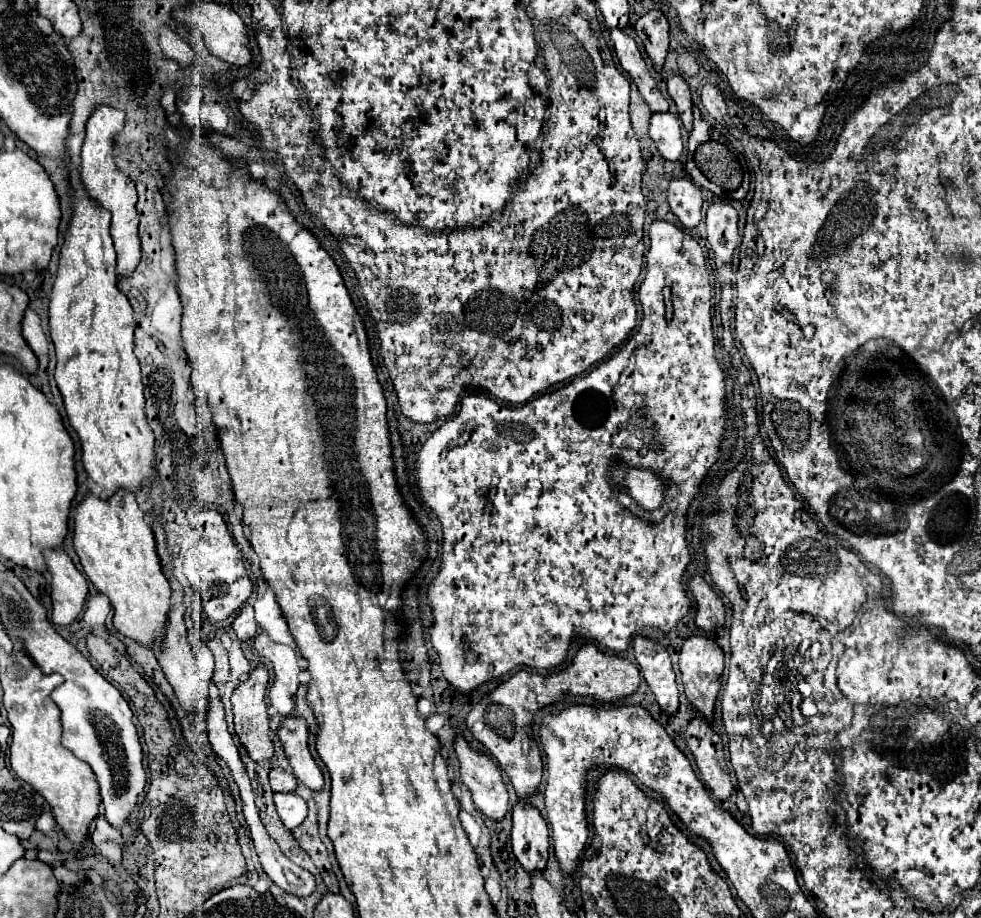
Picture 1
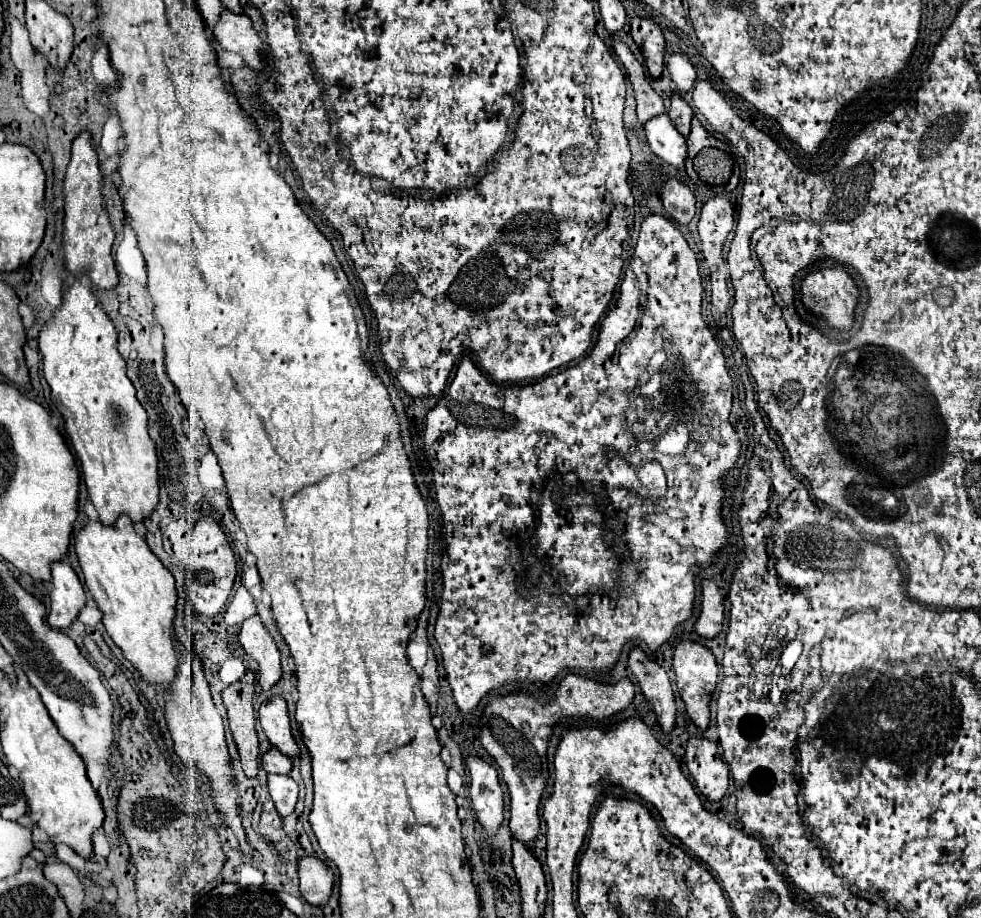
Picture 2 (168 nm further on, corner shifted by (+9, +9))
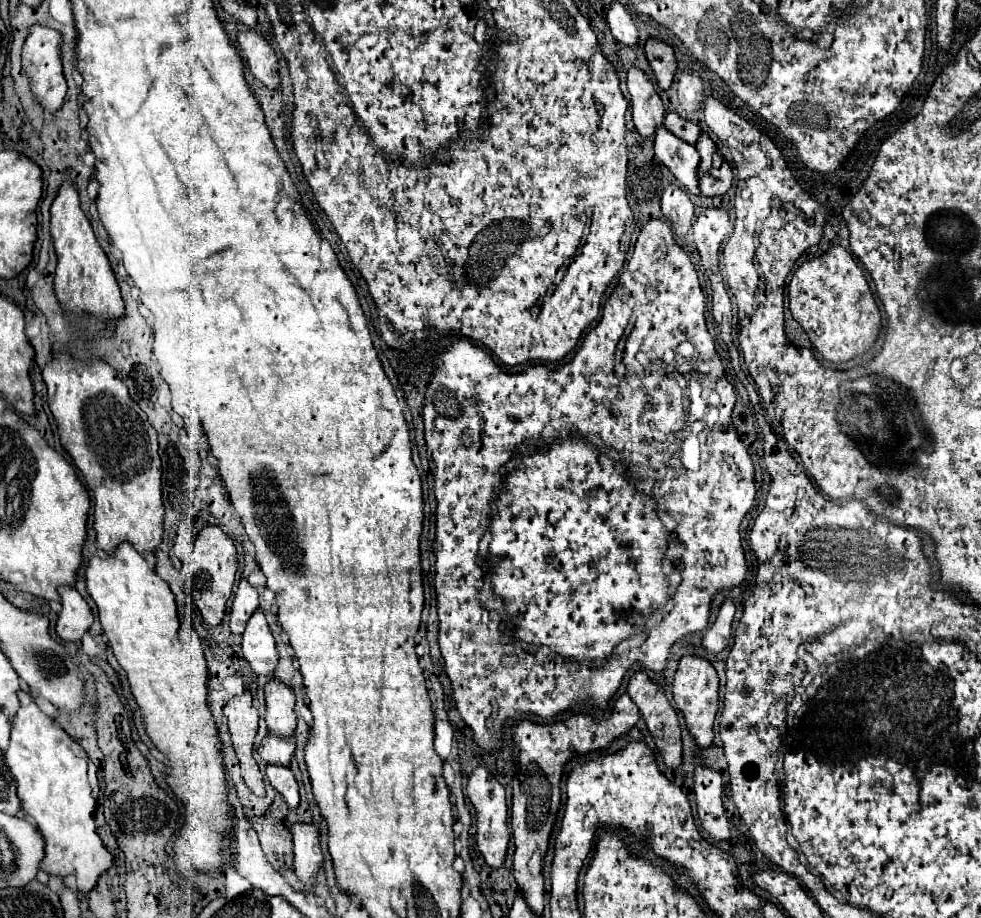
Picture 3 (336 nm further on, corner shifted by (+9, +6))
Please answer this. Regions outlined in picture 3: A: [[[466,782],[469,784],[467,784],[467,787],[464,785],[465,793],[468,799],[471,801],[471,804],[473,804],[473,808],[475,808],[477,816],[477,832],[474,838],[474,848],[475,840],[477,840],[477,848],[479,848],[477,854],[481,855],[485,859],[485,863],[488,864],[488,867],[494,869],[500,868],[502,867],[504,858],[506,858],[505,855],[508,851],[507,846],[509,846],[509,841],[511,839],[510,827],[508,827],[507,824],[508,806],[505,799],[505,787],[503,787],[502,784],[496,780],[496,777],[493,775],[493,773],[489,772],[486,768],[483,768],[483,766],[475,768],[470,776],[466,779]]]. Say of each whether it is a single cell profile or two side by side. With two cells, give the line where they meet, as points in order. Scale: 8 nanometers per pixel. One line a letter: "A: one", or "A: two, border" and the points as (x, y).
A: one

